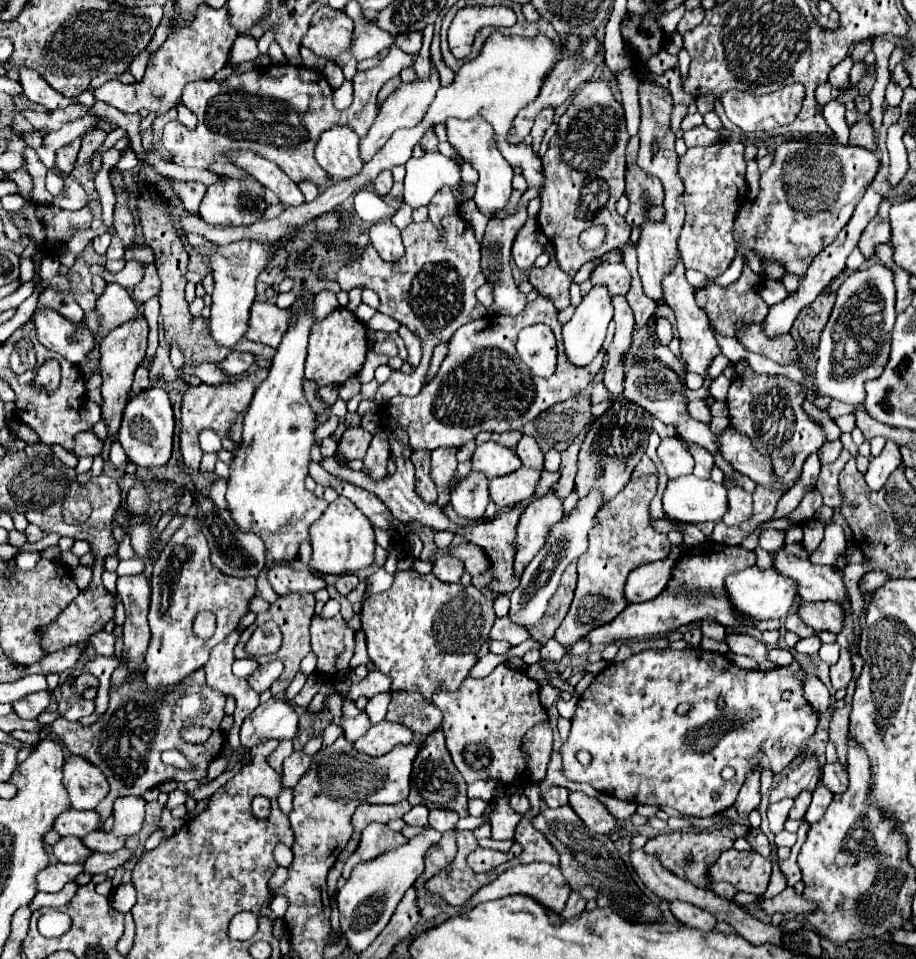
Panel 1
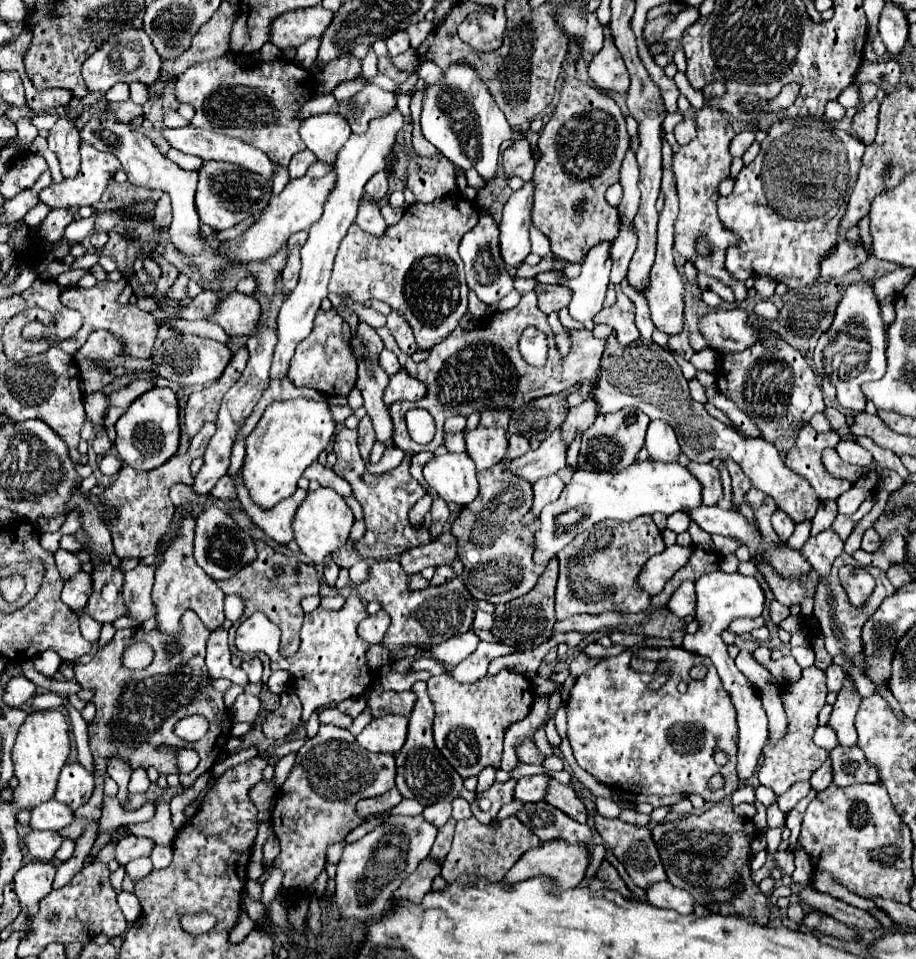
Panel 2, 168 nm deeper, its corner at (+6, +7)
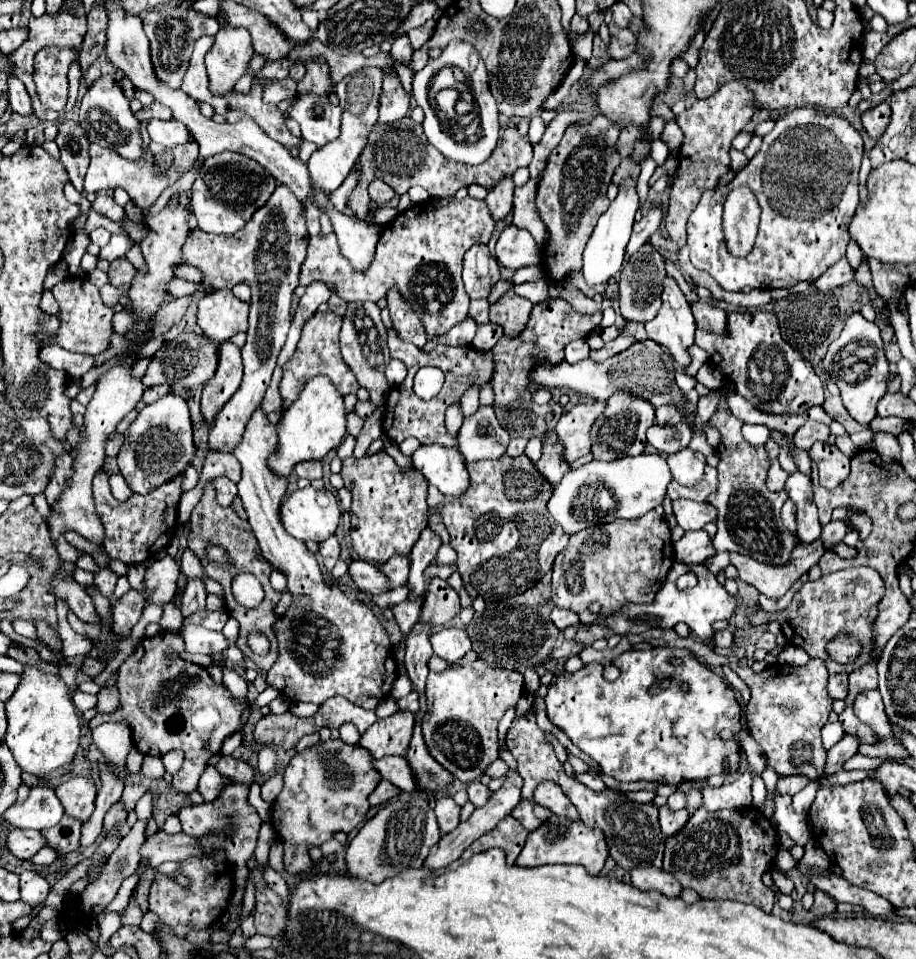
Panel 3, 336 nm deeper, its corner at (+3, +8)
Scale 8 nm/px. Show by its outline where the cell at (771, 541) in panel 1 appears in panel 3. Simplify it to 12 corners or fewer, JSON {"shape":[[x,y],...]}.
{"shape":[[790,499],[782,507],[782,523],[796,535],[796,507]]}

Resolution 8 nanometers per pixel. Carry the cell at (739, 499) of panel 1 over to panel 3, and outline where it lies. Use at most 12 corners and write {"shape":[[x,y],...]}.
{"shape":[[690,449],[668,455],[674,481],[694,487],[704,479],[706,457]]}

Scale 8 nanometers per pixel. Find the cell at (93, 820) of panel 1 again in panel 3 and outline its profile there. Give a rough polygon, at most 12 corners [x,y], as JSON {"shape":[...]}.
{"shape":[[34,787],[4,813],[18,829],[48,829],[64,807],[54,789]]}

